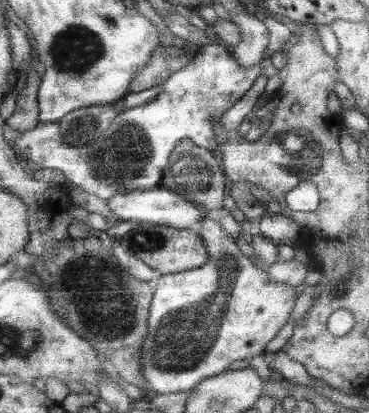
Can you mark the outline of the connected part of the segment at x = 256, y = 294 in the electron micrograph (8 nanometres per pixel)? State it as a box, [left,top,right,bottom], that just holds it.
[140,217,296,397]

